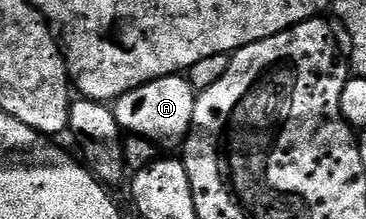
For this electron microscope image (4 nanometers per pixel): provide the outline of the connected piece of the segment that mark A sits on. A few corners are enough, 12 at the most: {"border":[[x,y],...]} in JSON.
{"border":[[170,74],[120,96],[123,131],[185,139],[196,89]]}

